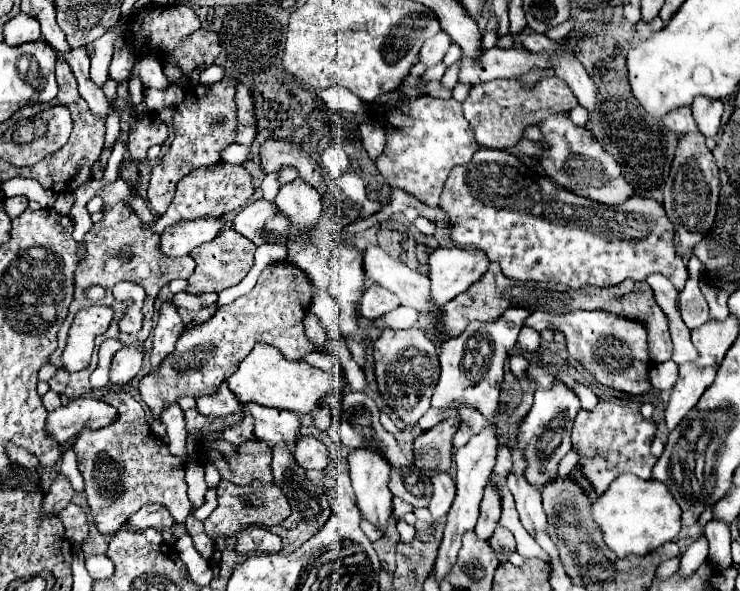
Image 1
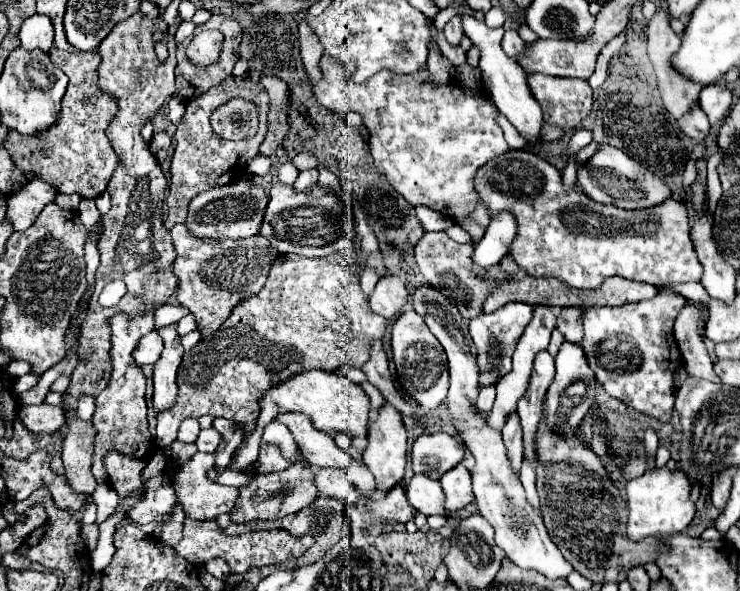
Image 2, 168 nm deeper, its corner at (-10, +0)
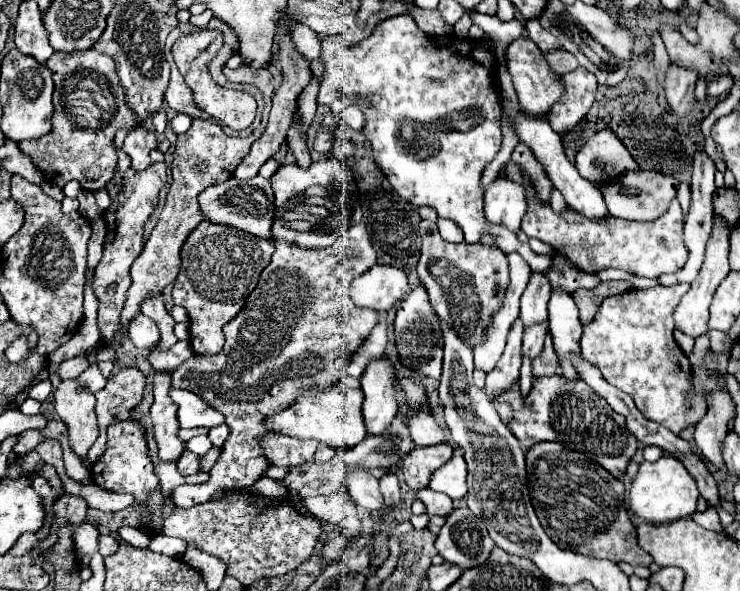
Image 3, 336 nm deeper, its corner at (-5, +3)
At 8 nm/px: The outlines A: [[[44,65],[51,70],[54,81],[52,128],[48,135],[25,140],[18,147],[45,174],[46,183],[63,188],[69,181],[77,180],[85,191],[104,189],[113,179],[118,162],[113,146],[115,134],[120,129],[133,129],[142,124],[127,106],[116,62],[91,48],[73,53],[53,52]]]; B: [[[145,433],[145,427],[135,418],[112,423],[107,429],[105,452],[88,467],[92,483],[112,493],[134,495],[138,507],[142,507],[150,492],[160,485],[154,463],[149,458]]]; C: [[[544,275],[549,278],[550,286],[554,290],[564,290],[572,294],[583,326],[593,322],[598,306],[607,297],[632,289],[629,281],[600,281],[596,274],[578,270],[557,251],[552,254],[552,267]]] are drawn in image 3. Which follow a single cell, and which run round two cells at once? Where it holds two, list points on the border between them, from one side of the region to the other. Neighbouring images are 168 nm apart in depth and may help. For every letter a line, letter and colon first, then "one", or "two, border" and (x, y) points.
A: one
B: one
C: two, border (600, 281), (592, 288), (580, 288), (571, 293)

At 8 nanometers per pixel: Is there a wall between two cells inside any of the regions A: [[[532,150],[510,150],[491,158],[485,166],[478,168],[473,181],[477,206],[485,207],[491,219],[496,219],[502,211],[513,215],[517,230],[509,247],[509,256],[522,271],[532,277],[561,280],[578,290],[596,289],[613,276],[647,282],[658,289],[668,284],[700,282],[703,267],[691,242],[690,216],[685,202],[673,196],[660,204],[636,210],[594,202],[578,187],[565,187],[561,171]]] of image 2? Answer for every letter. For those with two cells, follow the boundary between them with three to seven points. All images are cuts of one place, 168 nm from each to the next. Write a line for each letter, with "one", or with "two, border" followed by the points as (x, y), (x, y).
A: one

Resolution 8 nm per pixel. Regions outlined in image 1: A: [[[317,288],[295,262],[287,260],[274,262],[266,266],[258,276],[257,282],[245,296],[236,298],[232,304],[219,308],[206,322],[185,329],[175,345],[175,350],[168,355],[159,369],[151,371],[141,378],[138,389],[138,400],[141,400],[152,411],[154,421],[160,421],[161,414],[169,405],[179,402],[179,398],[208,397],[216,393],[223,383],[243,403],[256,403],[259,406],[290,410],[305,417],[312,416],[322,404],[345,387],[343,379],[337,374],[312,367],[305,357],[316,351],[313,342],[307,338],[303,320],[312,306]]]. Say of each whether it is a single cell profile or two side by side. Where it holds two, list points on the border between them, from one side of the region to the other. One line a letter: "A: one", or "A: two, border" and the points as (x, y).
A: two, border (304, 359), (290, 360), (275, 347), (259, 342), (239, 362), (237, 369), (226, 381)

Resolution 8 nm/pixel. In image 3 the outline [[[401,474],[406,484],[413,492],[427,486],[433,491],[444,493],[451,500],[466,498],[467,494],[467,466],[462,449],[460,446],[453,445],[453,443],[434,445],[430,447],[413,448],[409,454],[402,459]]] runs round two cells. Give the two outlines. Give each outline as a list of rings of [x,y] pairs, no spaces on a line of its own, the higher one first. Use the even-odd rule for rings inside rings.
[[[453,443],[413,448],[402,459],[401,474],[413,492],[429,486],[433,471],[442,467],[454,453]]]
[[[453,445],[454,453],[451,459],[439,469],[433,471],[429,487],[438,493],[444,493],[451,500],[466,498],[467,466],[460,446]]]

